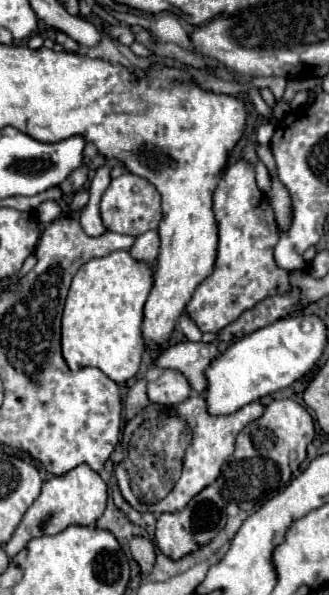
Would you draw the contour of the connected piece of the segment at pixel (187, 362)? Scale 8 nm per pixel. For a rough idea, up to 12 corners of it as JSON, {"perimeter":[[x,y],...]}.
{"perimeter":[[182,342],[166,348],[156,364],[180,370],[202,394],[216,344]]}

